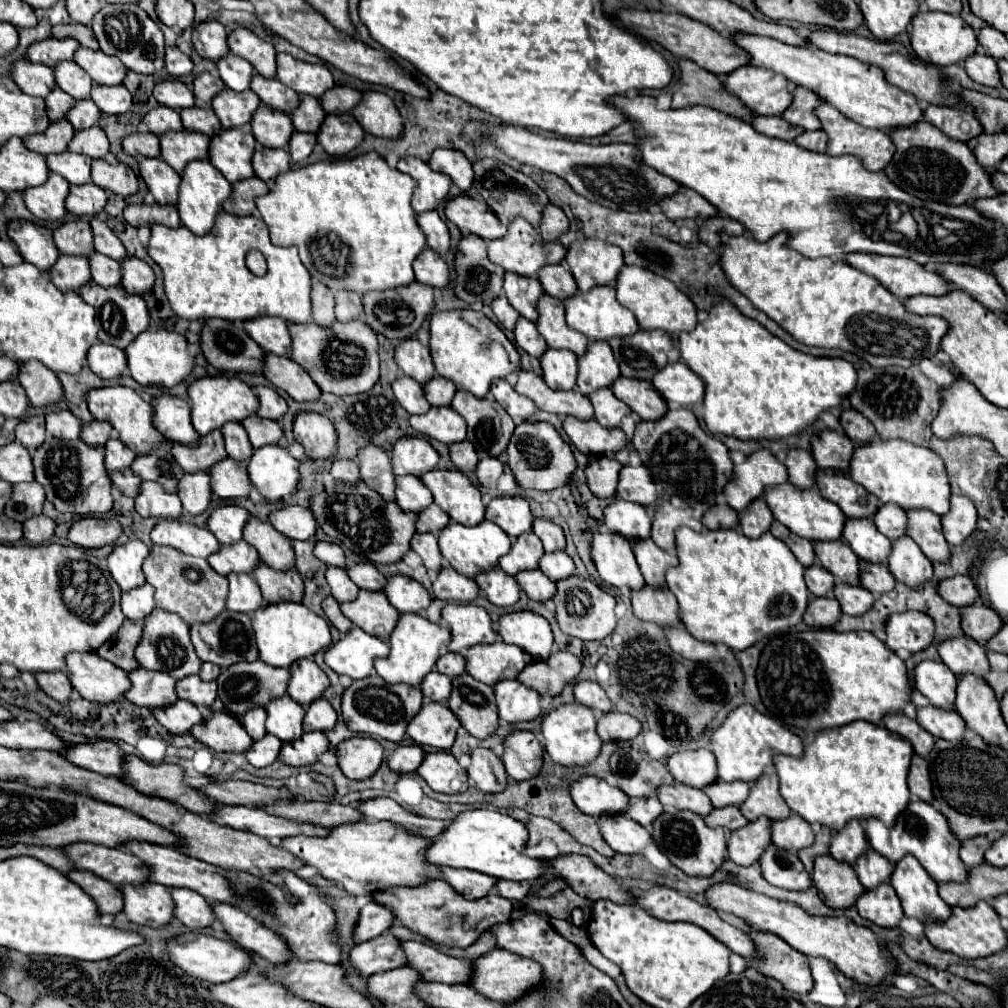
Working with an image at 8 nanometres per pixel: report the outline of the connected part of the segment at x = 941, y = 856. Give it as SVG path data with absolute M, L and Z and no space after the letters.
M910 801L906 809L898 815L894 827L886 827L878 819L866 819L864 823L866 823L866 837L870 841L870 847L880 855L884 855L886 859L890 859L892 863L900 861L904 855L914 855L934 881L938 883L966 881L968 869L958 857L960 841L954 839L954 835L950 835L950 827L946 827L946 817L940 811L936 811L930 803Z

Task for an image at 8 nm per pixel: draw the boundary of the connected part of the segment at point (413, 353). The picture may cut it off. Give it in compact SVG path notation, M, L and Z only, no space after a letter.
M404 339L396 347L396 363L408 377L416 379L420 385L436 375L428 347L424 347L418 339Z

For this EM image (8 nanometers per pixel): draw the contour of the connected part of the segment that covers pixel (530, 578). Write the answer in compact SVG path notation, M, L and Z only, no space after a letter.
M532 569L532 571L520 571L516 575L516 581L520 589L534 601L544 601L554 595L554 583L542 575L542 571Z

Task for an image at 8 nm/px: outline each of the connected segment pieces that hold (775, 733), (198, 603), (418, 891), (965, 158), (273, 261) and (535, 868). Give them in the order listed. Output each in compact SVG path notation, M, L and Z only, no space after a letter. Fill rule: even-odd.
M740 705L728 713L718 729L710 733L712 753L718 763L718 779L722 781L746 781L752 783L768 767L772 767L774 755L802 755L802 741L792 731L784 729L778 721L762 715L752 705Z
M154 545L150 555L144 561L144 575L146 575L146 581L156 589L156 605L166 611L178 613L188 625L196 621L210 621L226 605L228 579L218 575L208 565L206 559L184 555L180 549L166 547L166 545ZM186 569L196 569L200 573L200 581L198 583L188 581Z
M430 881L420 887L398 887L374 893L374 901L390 907L396 919L402 921L410 931L416 931L428 937L434 943L448 947L470 947L478 941L482 931L488 931L492 925L506 923L514 911L514 903L500 895L486 895L482 899L470 901L456 893L446 881Z
M918 123L918 127L902 127L890 131L896 145L896 155L884 173L904 191L924 201L938 201L946 205L964 205L984 197L1000 195L992 185L992 169L982 167L972 149L956 139L950 139L930 123Z
M220 211L216 217L216 223L210 233L198 237L188 227L180 225L178 229L170 229L164 225L152 225L150 227L152 237L148 243L148 255L154 263L160 265L164 275L164 291L170 301L170 307L176 315L184 319L198 319L204 321L208 317L220 317L228 321L246 321L254 319L258 315L274 315L282 317L292 323L308 323L310 321L310 287L312 279L298 259L296 247L276 247L272 245L268 237L268 227L262 223L262 219L250 215L250 217L236 217L226 211ZM250 249L258 249L264 253L268 271L264 277L256 277L250 273L250 269L244 263L244 257Z
M472 809L466 813L460 813L440 839L436 839L428 851L426 859L434 865L448 865L448 867L462 867L472 869L484 875L492 875L496 879L512 879L512 881L534 881L542 877L544 861L532 859L524 855L528 843L528 831L524 823L512 819L506 813L498 811L484 811L484 809Z

